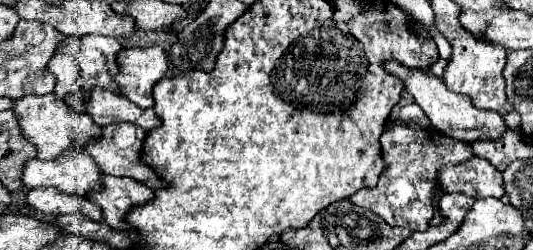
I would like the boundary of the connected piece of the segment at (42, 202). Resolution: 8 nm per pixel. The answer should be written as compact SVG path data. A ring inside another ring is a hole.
M36 187L30 189L26 195L26 203L42 213L48 215L62 215L62 213L82 213L92 221L102 221L102 211L98 205L90 203L86 197L76 197L62 193L52 187Z

